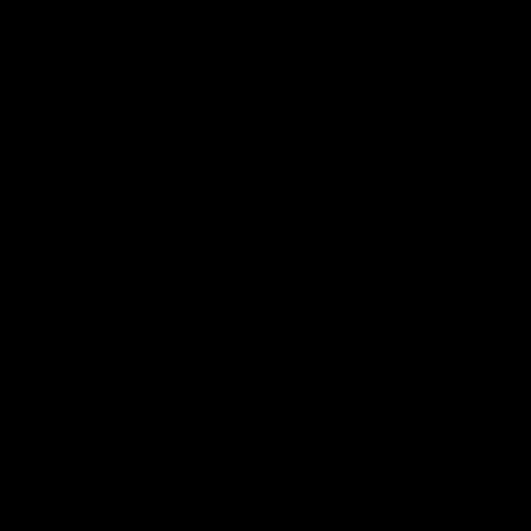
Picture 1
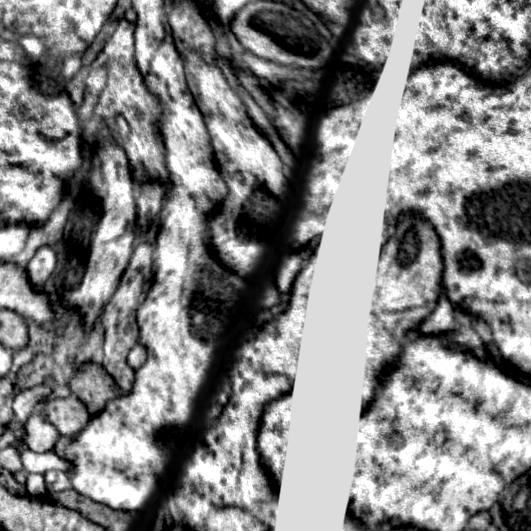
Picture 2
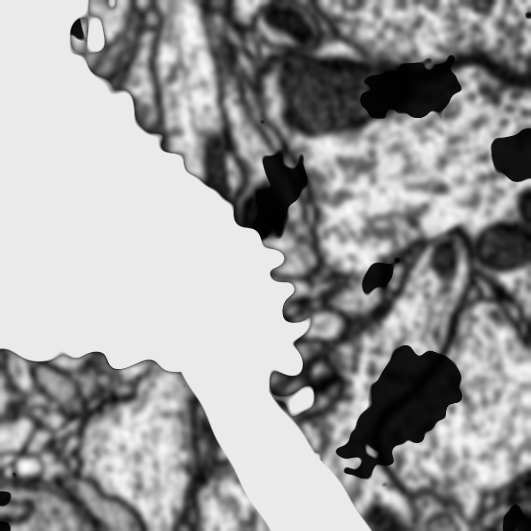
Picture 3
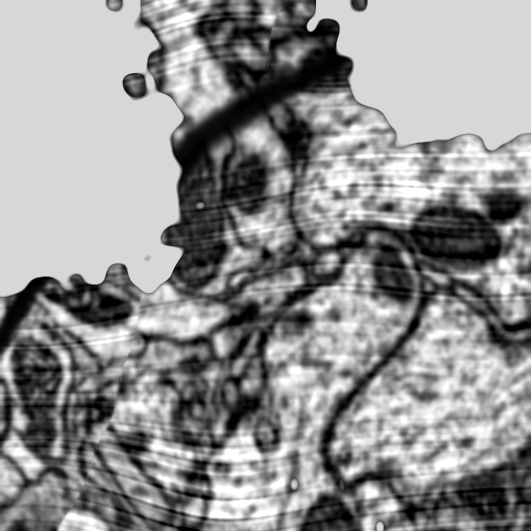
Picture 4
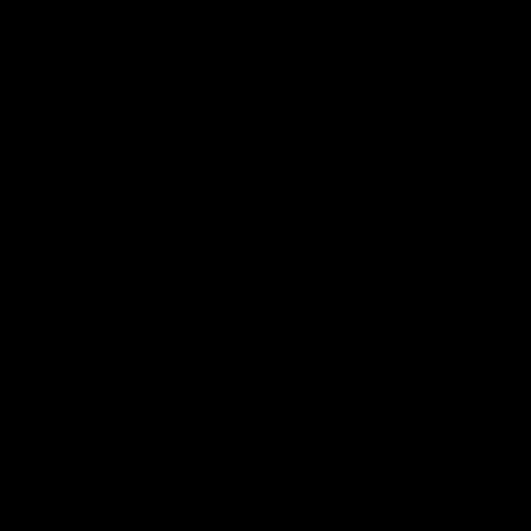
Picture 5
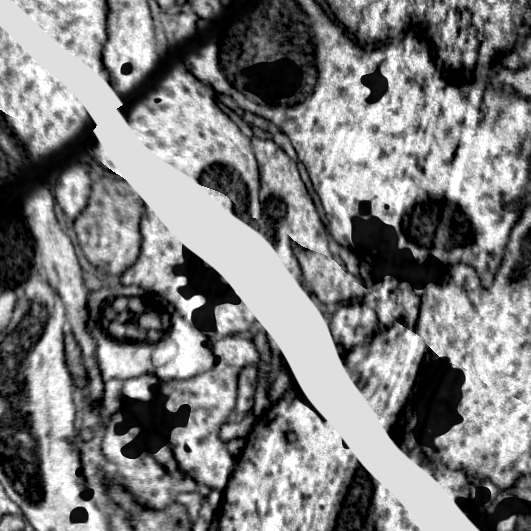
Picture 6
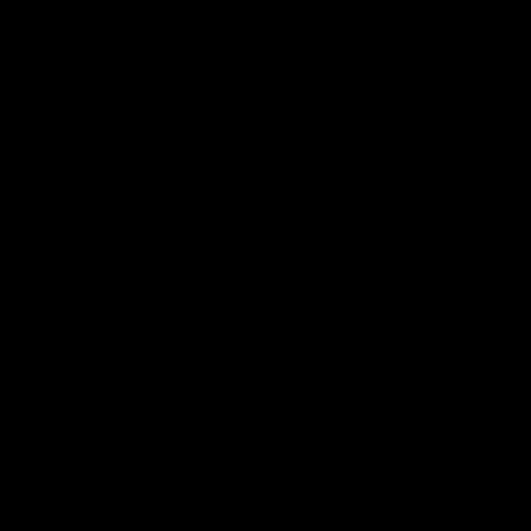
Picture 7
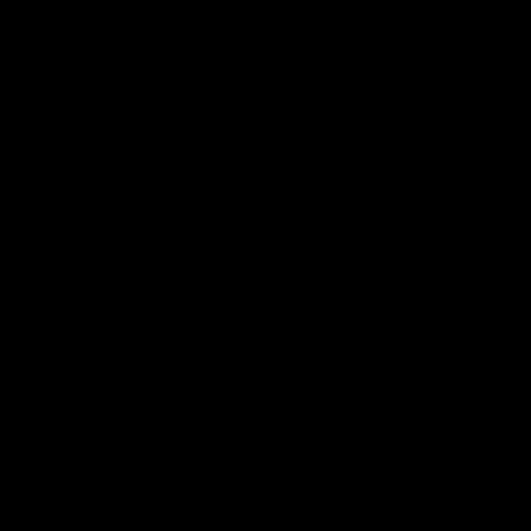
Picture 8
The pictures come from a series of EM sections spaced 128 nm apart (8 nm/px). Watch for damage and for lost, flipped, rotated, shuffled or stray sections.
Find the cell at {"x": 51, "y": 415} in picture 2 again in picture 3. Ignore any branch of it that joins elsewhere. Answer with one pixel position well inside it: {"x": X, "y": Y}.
{"x": 54, "y": 420}

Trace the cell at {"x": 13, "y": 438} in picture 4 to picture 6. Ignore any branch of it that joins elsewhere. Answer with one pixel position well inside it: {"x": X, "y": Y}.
{"x": 6, "y": 530}

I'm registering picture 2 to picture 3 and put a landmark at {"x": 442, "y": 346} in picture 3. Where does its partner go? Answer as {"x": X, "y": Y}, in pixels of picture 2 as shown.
{"x": 411, "y": 366}

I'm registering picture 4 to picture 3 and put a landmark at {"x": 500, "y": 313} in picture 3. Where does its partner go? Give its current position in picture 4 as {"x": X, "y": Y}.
{"x": 461, "y": 312}

